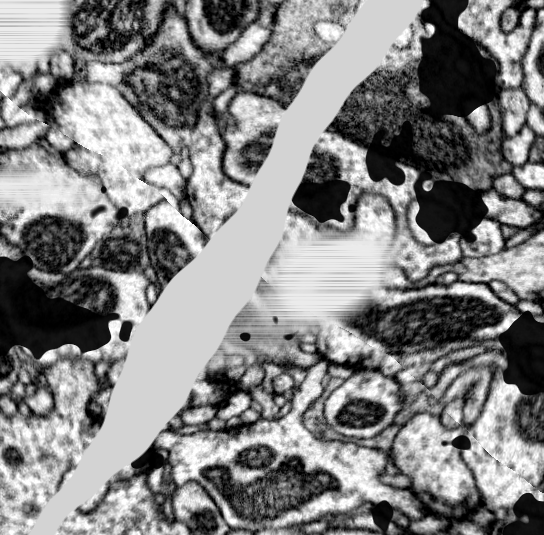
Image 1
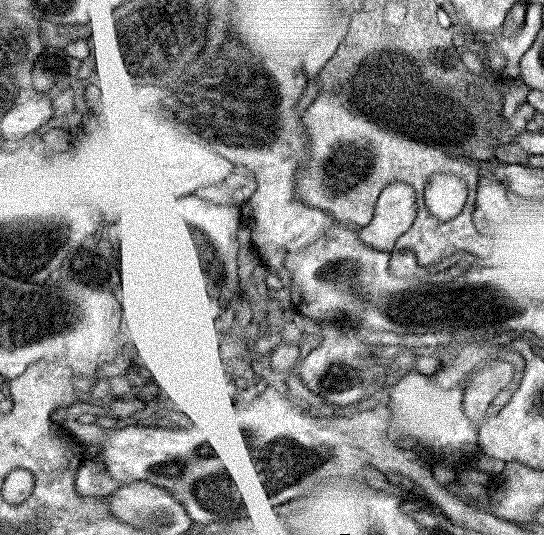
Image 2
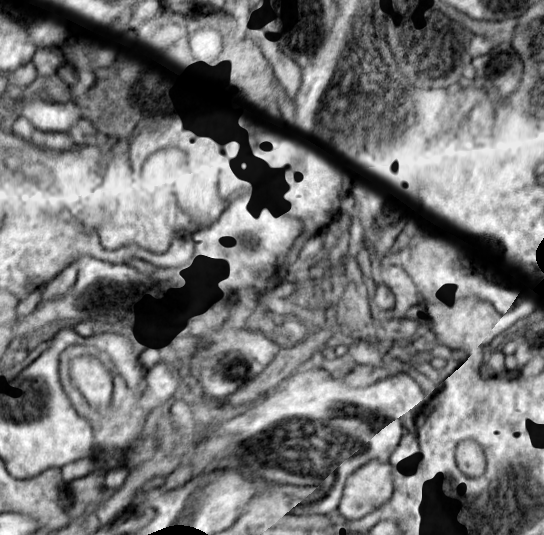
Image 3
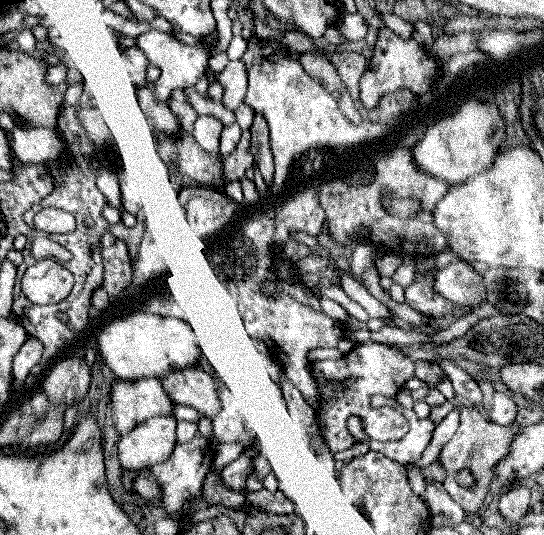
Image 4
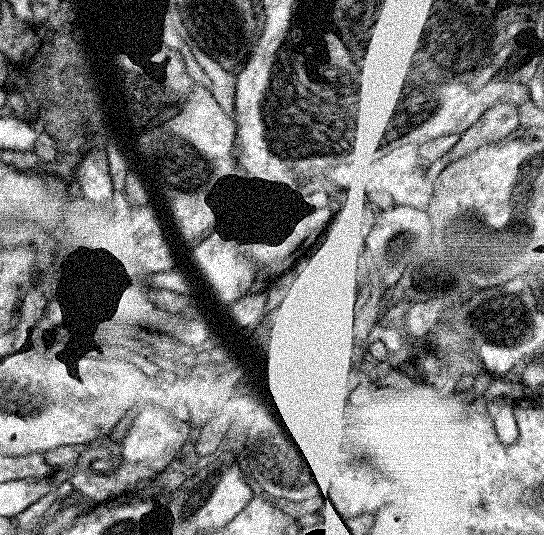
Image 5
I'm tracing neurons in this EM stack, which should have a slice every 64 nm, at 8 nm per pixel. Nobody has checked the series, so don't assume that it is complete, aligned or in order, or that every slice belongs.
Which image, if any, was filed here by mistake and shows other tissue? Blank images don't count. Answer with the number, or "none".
4

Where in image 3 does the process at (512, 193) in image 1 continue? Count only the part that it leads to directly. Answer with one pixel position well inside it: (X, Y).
(82, 132)

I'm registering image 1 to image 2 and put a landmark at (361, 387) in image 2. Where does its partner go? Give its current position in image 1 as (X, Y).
(373, 425)

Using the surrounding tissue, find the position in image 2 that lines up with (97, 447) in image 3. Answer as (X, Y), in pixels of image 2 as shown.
(469, 444)

